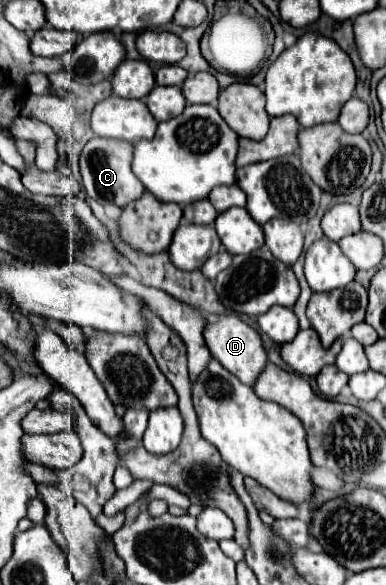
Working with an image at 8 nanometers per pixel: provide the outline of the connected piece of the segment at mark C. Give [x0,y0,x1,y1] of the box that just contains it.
[81,137,145,207]

